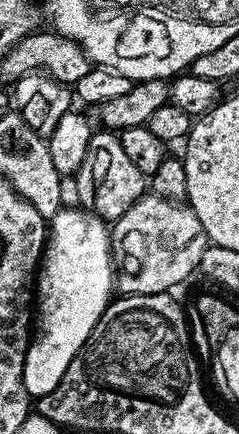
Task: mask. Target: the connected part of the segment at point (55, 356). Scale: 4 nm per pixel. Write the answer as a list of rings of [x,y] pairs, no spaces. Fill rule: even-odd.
[[[60,208],[59,214],[50,218],[47,240],[41,254],[41,268],[37,273],[37,324],[23,360],[23,382],[28,397],[42,399],[58,387],[69,363],[73,363],[77,351],[81,351],[93,327],[111,304],[111,247],[112,234],[103,218],[86,208]]]

